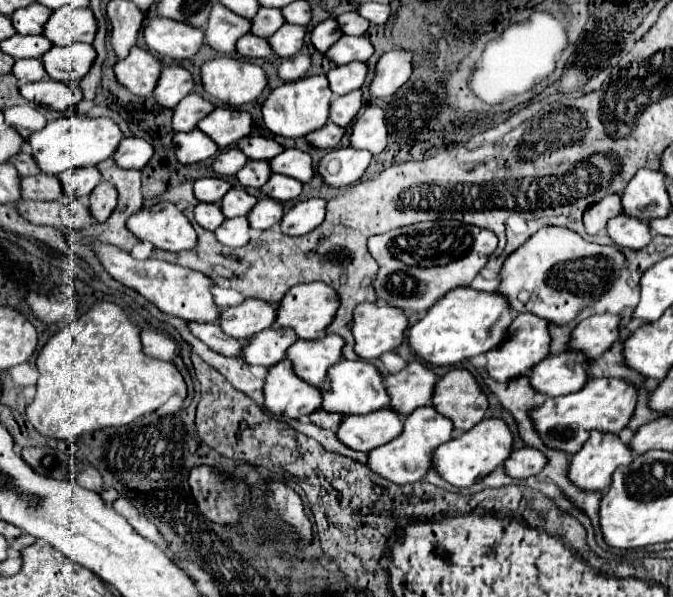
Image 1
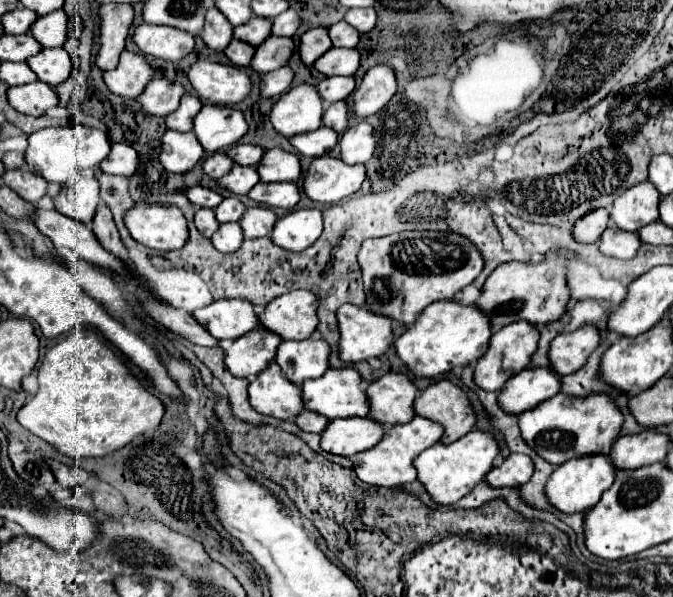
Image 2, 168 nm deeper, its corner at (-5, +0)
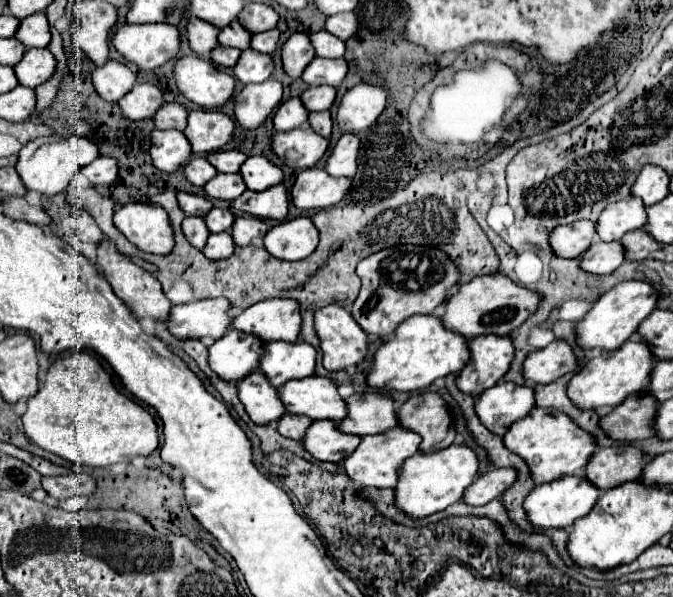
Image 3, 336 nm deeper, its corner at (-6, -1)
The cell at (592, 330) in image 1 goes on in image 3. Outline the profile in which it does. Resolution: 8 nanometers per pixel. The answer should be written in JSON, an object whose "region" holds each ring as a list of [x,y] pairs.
{"region":[[[552,341],[548,347],[534,351],[524,361],[524,379],[534,383],[552,383],[562,375],[578,369],[574,347],[566,341]]]}

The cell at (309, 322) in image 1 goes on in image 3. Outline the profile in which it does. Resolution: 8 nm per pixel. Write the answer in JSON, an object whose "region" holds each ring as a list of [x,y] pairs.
{"region":[[[264,299],[234,317],[234,329],[252,333],[266,343],[270,341],[298,341],[302,315],[296,299]]]}

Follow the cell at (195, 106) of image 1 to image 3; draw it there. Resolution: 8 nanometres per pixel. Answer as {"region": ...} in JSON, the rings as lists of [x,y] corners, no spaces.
{"region":[[[164,103],[164,107],[160,107],[158,113],[154,115],[154,123],[158,129],[184,131],[186,121],[188,121],[188,109],[180,103]]]}

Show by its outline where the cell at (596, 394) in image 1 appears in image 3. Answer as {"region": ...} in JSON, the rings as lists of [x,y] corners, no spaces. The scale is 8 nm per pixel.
{"region":[[[540,407],[530,411],[524,419],[512,423],[508,433],[504,435],[504,445],[512,453],[518,453],[528,461],[536,483],[546,483],[560,475],[584,473],[584,467],[588,465],[592,453],[600,449],[596,437],[588,435],[588,431],[580,431],[580,427],[576,427],[576,423],[568,419],[568,415],[560,415],[558,411],[540,411]]]}

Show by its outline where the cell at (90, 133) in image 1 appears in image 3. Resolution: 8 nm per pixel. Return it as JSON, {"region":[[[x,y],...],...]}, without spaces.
{"region":[[[38,137],[26,143],[18,153],[16,169],[20,173],[20,179],[24,181],[28,191],[40,191],[44,195],[56,195],[64,191],[70,183],[70,179],[78,173],[80,167],[92,163],[98,157],[98,147],[94,141],[84,137]]]}

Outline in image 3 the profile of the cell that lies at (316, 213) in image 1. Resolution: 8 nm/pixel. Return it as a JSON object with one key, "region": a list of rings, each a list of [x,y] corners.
{"region":[[[296,217],[274,225],[266,237],[264,247],[278,259],[300,261],[308,257],[318,245],[318,229],[310,217]]]}

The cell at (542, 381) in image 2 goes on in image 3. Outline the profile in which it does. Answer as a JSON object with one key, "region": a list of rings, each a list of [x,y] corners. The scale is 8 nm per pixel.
{"region":[[[508,381],[484,391],[476,403],[480,421],[496,435],[504,435],[516,419],[522,419],[532,409],[532,387]]]}

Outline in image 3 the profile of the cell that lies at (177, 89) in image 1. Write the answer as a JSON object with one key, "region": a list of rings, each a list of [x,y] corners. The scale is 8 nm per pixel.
{"region":[[[138,83],[132,87],[124,99],[118,101],[124,115],[132,121],[154,117],[154,113],[164,105],[164,93],[152,83]]]}

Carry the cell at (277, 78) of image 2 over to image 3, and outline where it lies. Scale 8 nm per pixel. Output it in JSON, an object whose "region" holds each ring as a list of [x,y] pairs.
{"region":[[[268,79],[258,85],[246,85],[234,97],[236,123],[240,123],[244,129],[256,129],[280,103],[282,91],[284,87],[276,79]]]}

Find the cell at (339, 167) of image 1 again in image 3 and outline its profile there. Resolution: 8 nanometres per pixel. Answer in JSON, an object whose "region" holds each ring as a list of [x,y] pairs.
{"region":[[[310,167],[298,173],[292,187],[292,201],[298,209],[326,209],[340,203],[350,185],[350,177],[336,179],[320,167]]]}

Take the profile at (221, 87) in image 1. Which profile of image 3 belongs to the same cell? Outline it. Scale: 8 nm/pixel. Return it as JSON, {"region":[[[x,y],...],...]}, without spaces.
{"region":[[[198,55],[180,57],[174,67],[174,79],[180,93],[204,109],[226,105],[236,89],[234,75],[218,71],[212,61]]]}

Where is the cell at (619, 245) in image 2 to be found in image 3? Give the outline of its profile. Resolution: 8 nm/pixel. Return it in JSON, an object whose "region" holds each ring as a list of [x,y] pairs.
{"region":[[[596,241],[582,255],[580,267],[594,275],[608,275],[616,271],[622,263],[624,263],[624,249],[620,247],[620,241],[612,241],[612,243]]]}

